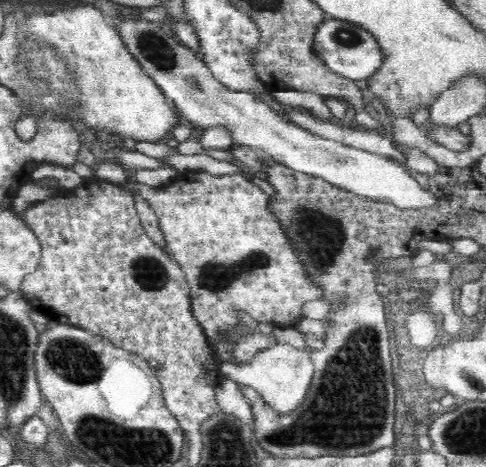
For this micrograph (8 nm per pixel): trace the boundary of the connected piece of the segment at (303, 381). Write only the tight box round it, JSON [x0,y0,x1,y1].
[220,343,315,415]

